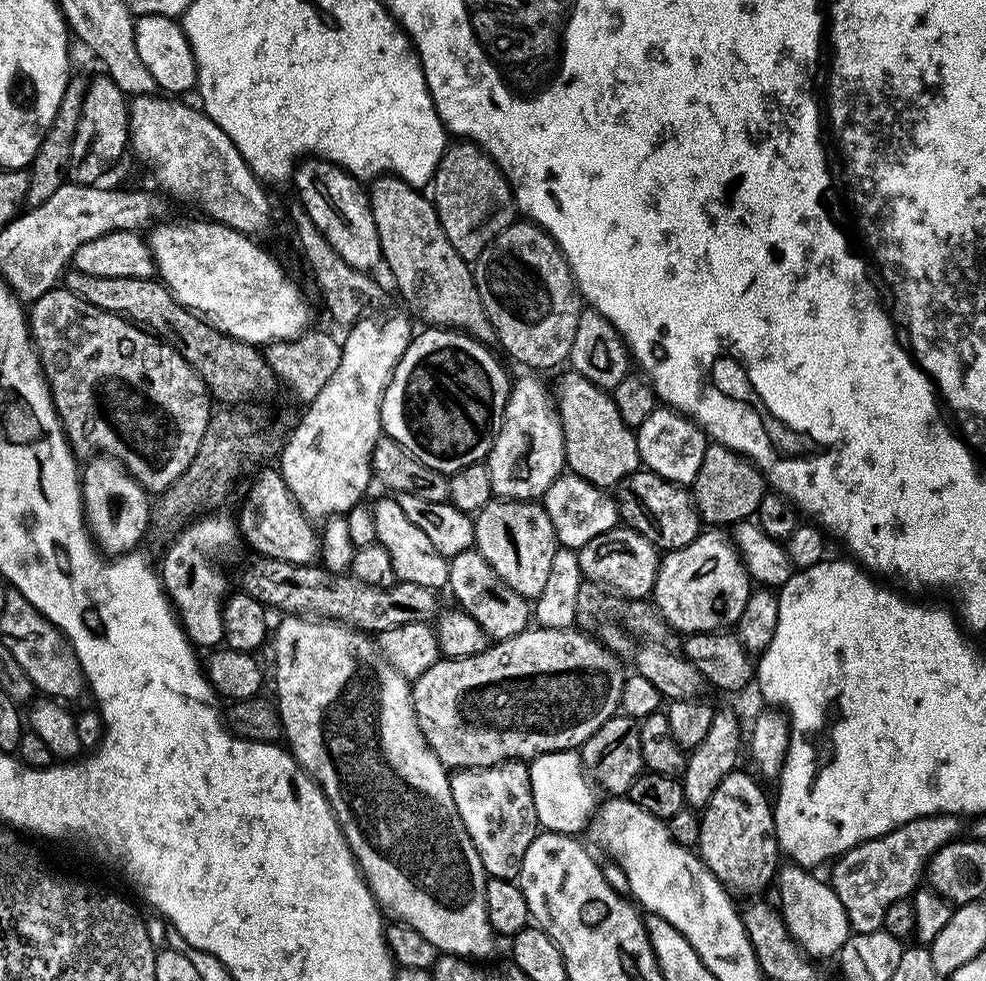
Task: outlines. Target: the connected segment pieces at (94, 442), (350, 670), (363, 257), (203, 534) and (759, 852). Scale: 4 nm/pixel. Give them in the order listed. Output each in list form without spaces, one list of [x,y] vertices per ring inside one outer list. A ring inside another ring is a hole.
[[[63,286],[52,288],[46,294],[42,294],[42,298],[31,301],[28,326],[32,330],[32,342],[36,346],[36,353],[40,355],[40,367],[44,370],[44,379],[48,381],[48,389],[52,392],[56,413],[60,415],[60,424],[68,435],[68,443],[71,444],[72,451],[76,453],[77,457],[88,458],[93,454],[113,456],[115,460],[121,460],[125,470],[152,494],[159,494],[171,486],[184,473],[186,466],[190,466],[194,454],[198,454],[202,434],[206,434],[208,419],[214,411],[214,400],[204,384],[204,380],[188,365],[183,354],[167,340],[161,340],[151,331],[137,326],[133,321],[125,320],[122,316],[116,316],[98,306],[90,306],[90,302],[78,298],[71,290]],[[80,316],[92,316],[92,329],[85,336],[83,336],[84,328],[80,325]]]
[[[285,615],[280,625],[275,625],[274,635],[270,640],[270,648],[276,651],[276,696],[274,703],[280,709],[280,721],[284,727],[283,739],[292,756],[300,767],[316,781],[324,791],[324,797],[336,816],[338,826],[346,838],[352,851],[352,857],[360,866],[360,872],[376,903],[393,921],[414,926],[422,938],[428,939],[435,946],[437,953],[447,954],[452,958],[467,958],[472,962],[484,962],[498,943],[490,922],[488,921],[488,881],[482,858],[470,838],[466,834],[466,826],[462,818],[458,818],[458,806],[454,806],[454,794],[450,790],[450,772],[440,759],[432,753],[428,742],[416,721],[416,711],[412,705],[412,684],[400,674],[380,650],[379,643],[369,633],[350,624],[342,624],[338,620],[321,620],[302,616]]]
[[[305,158],[297,164],[291,183],[296,184],[299,203],[303,204],[306,214],[310,214],[310,222],[322,230],[326,242],[338,250],[346,266],[366,273],[381,267],[382,246],[378,242],[378,226],[374,226],[368,193],[361,181],[329,160]]]
[[[204,514],[187,524],[172,537],[164,561],[158,564],[160,580],[176,609],[180,625],[200,650],[212,650],[225,643],[223,603],[230,595],[230,587],[227,574],[220,569],[220,551],[242,540],[237,521],[220,515],[224,514]]]
[[[737,770],[726,774],[718,790],[714,790],[714,798],[710,798],[700,817],[698,855],[729,893],[756,898],[767,884],[769,887],[775,881],[776,859],[781,859],[782,853],[776,843],[770,796],[760,789],[761,781],[749,772]]]

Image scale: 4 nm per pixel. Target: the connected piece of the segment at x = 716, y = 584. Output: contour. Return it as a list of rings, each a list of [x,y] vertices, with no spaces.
[[[704,530],[700,535],[694,538],[694,542],[690,542],[690,546],[682,546],[673,552],[665,552],[660,558],[660,569],[656,575],[656,581],[652,587],[651,601],[662,614],[665,622],[675,630],[678,634],[691,634],[694,632],[719,632],[721,630],[731,629],[738,622],[738,618],[742,618],[742,609],[745,608],[748,601],[748,595],[754,590],[753,581],[750,579],[748,571],[744,569],[744,563],[740,557],[740,553],[736,551],[735,544],[732,543],[729,533],[724,530]]]

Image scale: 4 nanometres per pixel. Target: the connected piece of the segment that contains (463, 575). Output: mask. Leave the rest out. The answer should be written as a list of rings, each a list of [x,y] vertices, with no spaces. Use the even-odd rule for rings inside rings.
[[[475,547],[462,550],[462,554],[451,557],[448,561],[447,591],[457,600],[459,611],[470,614],[474,622],[488,635],[489,641],[495,642],[514,638],[514,634],[522,634],[530,626],[534,612],[530,601],[522,594],[510,590],[498,574],[494,574],[494,566],[482,558]]]

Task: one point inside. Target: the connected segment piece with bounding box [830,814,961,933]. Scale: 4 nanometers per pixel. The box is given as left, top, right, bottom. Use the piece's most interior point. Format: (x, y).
(868, 877)

